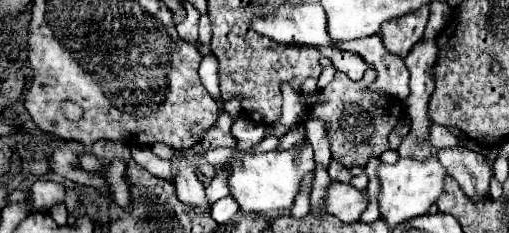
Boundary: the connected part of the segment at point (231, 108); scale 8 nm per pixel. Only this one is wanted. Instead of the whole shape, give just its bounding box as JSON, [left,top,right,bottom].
[223,94,241,118]

